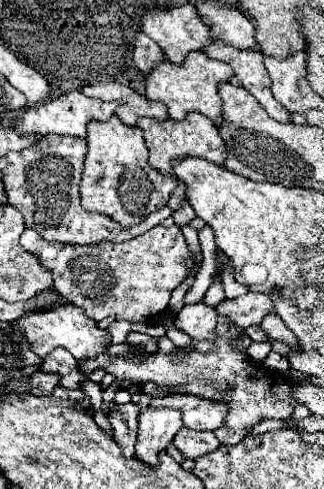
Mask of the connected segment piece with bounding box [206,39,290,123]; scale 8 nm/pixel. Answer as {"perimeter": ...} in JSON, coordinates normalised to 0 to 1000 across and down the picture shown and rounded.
{"perimeter":[[[660,80],[654,92],[636,96],[636,112],[667,125],[704,129],[728,149],[728,170],[747,174],[765,190],[778,190],[796,211],[827,227],[827,235],[864,252],[895,252],[895,231],[858,215],[858,207],[833,190],[833,157],[809,129],[815,112],[790,104],[735,104],[722,96],[691,92]]]}

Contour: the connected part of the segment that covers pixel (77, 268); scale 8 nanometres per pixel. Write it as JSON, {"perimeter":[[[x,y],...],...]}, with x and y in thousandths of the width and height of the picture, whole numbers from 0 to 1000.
{"perimeter":[[[481,460],[451,481],[414,485],[377,501],[333,493],[296,501],[191,501],[142,493],[105,468],[80,468],[62,497],[167,558],[167,591],[296,656],[321,648],[407,661],[488,652],[519,632],[531,595],[580,566],[599,542],[574,489],[543,460]]]}

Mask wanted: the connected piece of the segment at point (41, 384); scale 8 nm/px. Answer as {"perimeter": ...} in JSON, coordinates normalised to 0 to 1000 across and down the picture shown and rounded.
{"perimeter":[[[111,759],[105,767],[93,767],[93,779],[86,779],[86,787],[99,796],[130,796],[130,800],[148,800],[148,804],[167,791],[179,791],[179,783],[185,783],[185,767],[173,767],[173,763],[136,763],[136,759]]]}

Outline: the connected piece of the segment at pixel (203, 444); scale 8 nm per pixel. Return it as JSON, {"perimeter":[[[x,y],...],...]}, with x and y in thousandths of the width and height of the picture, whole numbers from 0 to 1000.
{"perimeter":[[[562,873],[537,894],[537,914],[574,935],[574,939],[611,939],[623,930],[642,930],[679,914],[679,902],[648,881],[593,881]]]}

